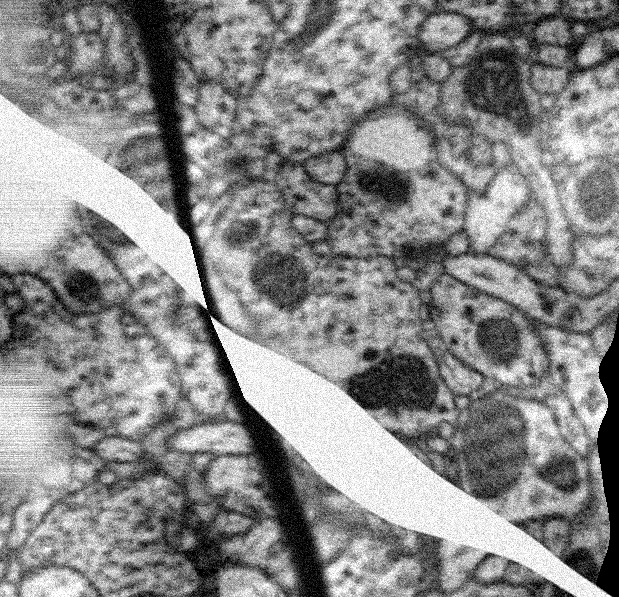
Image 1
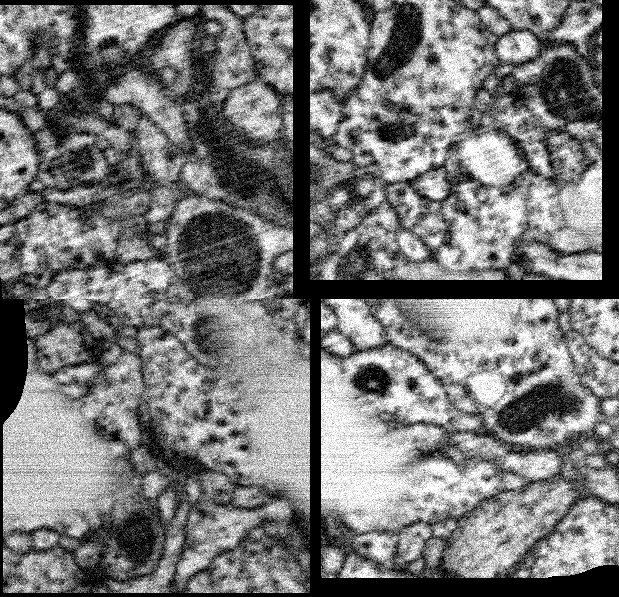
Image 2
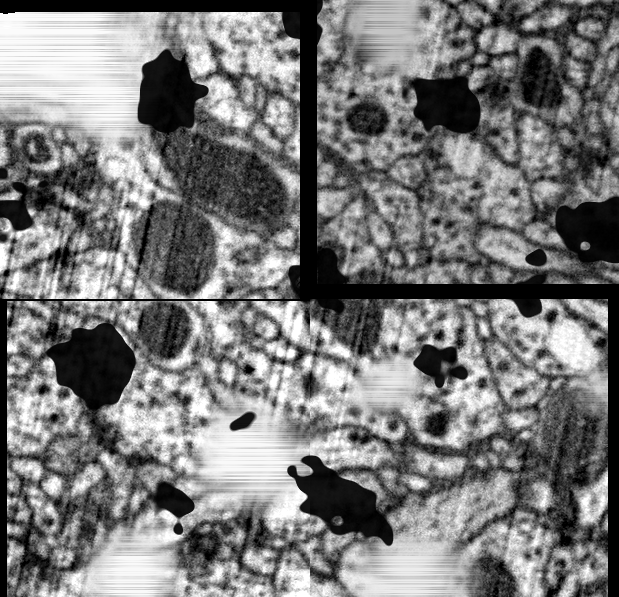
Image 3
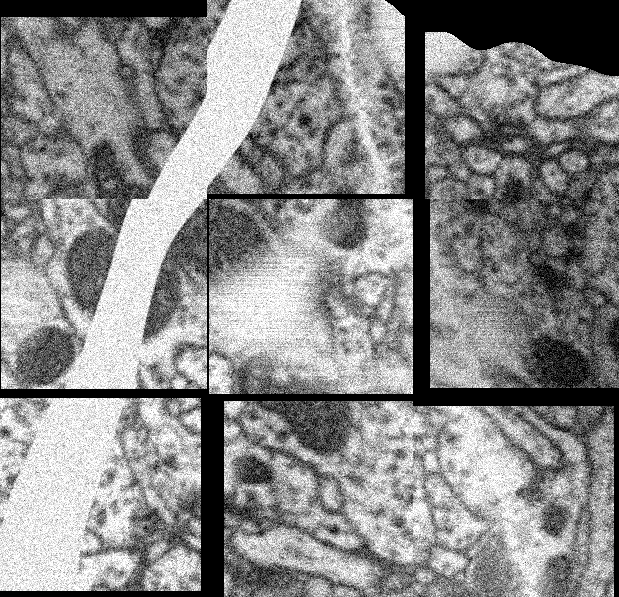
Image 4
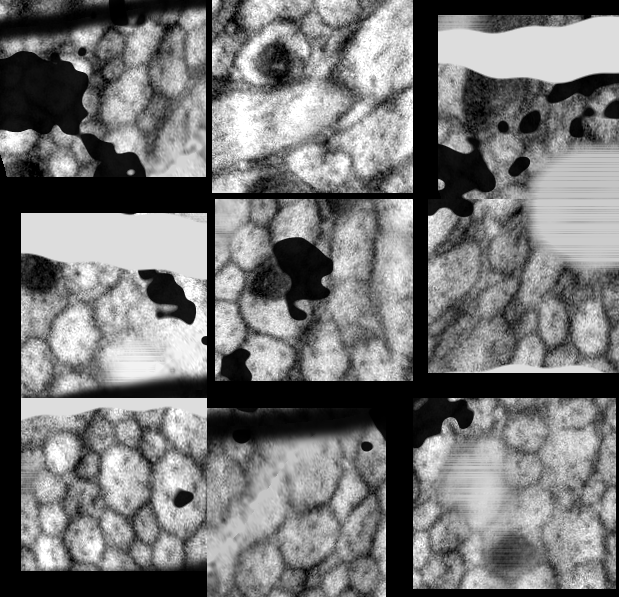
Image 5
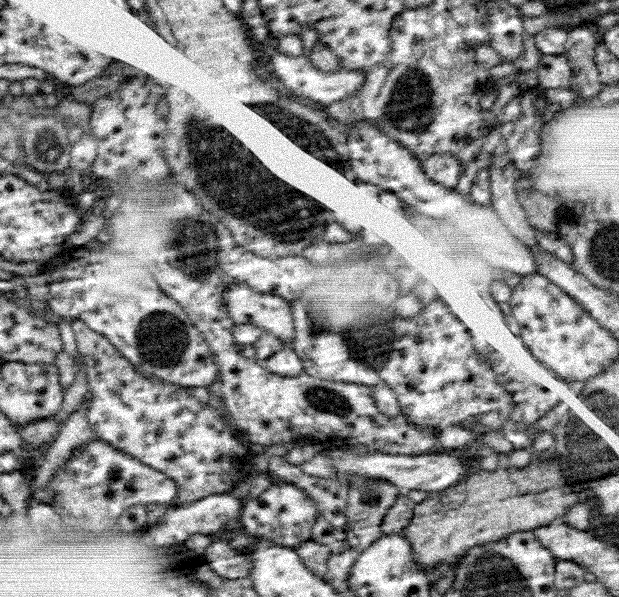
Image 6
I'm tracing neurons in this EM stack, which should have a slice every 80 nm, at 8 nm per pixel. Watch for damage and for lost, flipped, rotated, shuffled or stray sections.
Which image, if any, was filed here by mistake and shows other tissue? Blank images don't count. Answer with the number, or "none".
5

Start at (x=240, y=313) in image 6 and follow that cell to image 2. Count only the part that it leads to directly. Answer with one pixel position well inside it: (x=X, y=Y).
(x=355, y=316)

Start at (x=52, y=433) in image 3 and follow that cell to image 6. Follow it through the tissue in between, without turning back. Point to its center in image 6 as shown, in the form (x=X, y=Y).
(x=26, y=392)

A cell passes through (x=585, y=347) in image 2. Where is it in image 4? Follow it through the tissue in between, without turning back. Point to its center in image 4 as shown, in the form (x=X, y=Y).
(x=456, y=528)

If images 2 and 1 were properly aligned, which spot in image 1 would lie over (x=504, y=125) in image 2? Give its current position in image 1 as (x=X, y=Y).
(x=418, y=113)

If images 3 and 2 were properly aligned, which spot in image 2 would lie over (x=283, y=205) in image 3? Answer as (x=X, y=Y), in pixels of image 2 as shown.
(x=327, y=192)

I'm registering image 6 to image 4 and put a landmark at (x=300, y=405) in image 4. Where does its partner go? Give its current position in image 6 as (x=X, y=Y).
(x=349, y=324)

